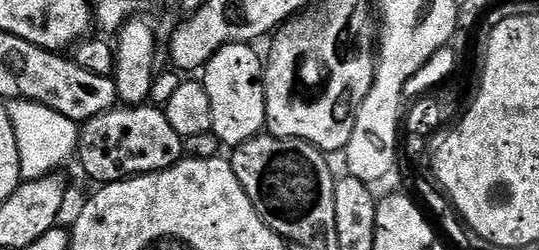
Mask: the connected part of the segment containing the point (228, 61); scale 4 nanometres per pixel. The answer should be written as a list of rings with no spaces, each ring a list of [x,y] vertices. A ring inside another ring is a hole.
[[[251,44],[218,45],[210,53],[201,72],[201,82],[209,94],[209,102],[213,102],[213,126],[210,135],[216,136],[227,150],[234,150],[249,142],[267,126],[265,60],[253,49]]]

